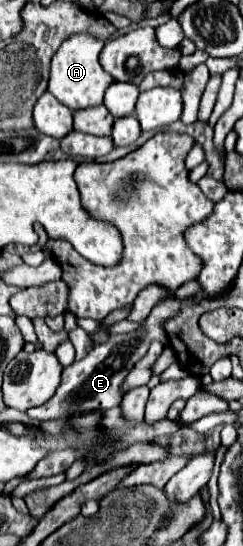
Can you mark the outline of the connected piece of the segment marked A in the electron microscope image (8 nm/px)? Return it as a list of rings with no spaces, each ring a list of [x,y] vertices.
[[[73,34],[67,38],[59,50],[53,54],[51,60],[51,78],[49,78],[49,92],[73,112],[99,106],[103,104],[105,90],[113,84],[113,76],[109,76],[99,62],[99,54],[103,50],[103,42],[89,36],[89,34]]]

